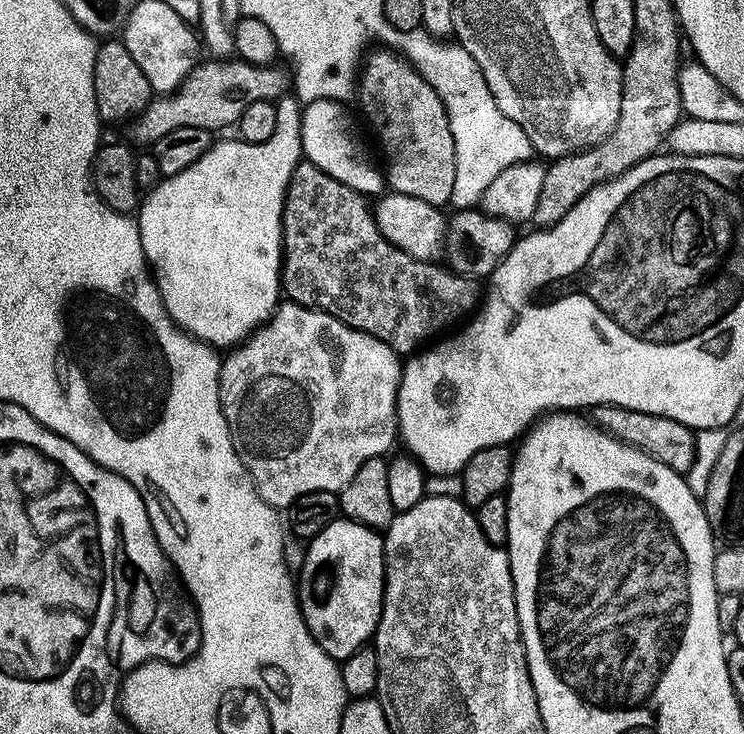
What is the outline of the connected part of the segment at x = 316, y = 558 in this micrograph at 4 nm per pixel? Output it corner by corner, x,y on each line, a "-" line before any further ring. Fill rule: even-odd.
341,518
330,522
330,526
322,530
322,534
307,541
305,548
308,549
304,552
304,569
300,572
300,580
298,576
300,612
304,615
309,634
320,643
320,649
333,660
342,662
350,658
350,654
365,647
376,635
384,601
384,537
377,529
-
323,568
332,571
332,585
329,586
324,600
312,589
312,580
319,578

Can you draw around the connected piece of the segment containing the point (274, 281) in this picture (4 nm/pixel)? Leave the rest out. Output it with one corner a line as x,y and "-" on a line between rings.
285,94
280,97
276,104
278,114
278,126
274,126
274,134
266,138
261,144
247,144
245,140
233,138
233,140
218,139
207,148
194,163
188,168
182,169
180,173
161,179
161,184
152,193
143,197
138,208
138,223
140,226
140,237
142,238
142,250
144,257
148,259
148,267
155,279
156,288
160,292
162,302
169,312
170,318
176,325
189,336
212,345
217,350
228,350
248,339
257,328
268,323
272,319
278,305
282,300
282,253
284,251
284,192
290,182
290,174
294,166
302,159
304,147
302,146
302,118
304,117
302,105
295,95

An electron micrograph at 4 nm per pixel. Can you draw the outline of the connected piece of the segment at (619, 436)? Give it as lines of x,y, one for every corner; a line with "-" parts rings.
598,404
591,409
590,419
597,428
609,432
615,440
629,444
631,448
639,448
647,456
670,466
670,470
686,474
696,461
696,438
693,429
682,422
674,422
674,418
666,418
658,414
650,414
642,410
630,410
617,404

